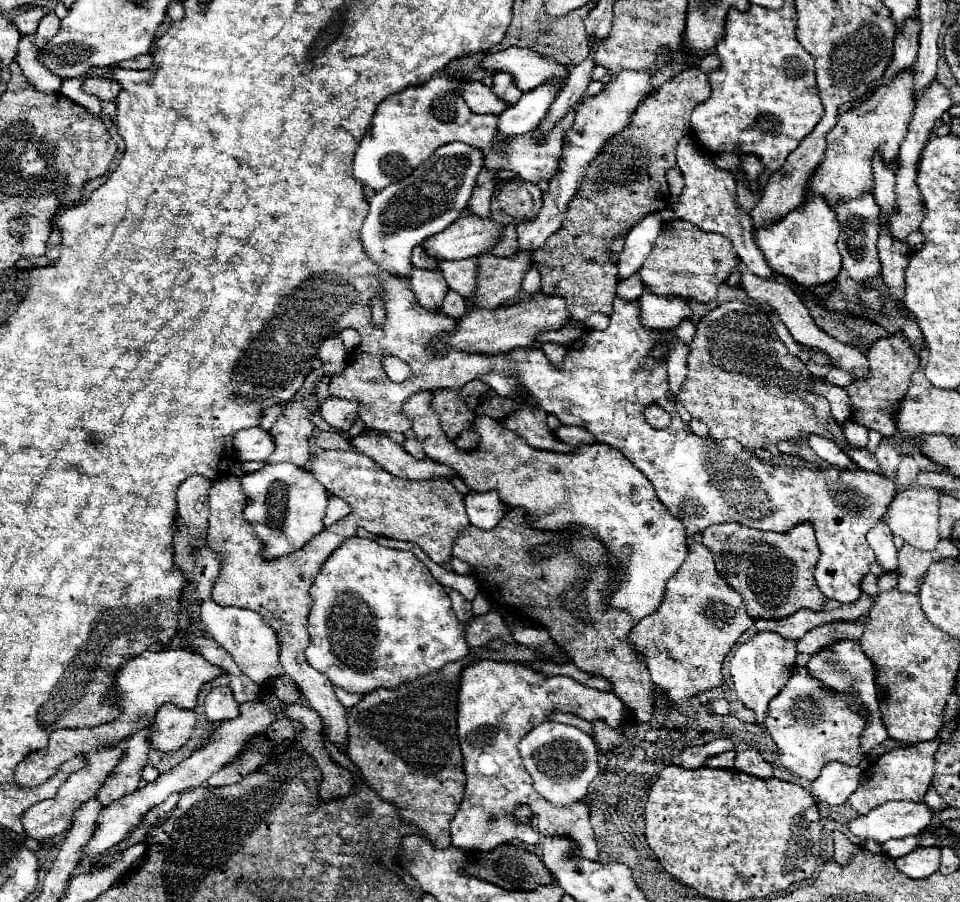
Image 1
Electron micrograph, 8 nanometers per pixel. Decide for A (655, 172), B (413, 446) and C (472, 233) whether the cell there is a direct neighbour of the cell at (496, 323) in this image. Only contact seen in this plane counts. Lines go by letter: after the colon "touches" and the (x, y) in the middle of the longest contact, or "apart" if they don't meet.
A: touches (563, 299)
B: apart
C: apart

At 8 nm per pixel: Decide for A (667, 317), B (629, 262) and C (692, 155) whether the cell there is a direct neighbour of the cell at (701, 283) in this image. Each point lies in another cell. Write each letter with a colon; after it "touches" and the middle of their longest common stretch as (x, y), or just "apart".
A: touches (667, 295)
B: touches (652, 247)
C: touches (712, 232)

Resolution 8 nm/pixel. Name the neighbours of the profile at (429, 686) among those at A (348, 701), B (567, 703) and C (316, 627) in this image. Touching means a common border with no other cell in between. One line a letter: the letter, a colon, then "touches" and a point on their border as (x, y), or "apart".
A: touches (356, 703)
B: touches (457, 734)
C: touches (417, 677)

